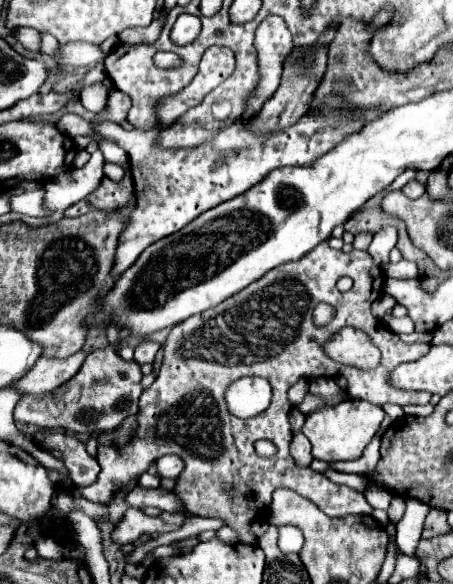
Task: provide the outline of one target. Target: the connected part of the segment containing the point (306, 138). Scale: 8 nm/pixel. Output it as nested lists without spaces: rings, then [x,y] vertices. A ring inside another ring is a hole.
[[[268,16],[262,22],[262,26],[256,30],[254,46],[258,52],[260,82],[252,92],[252,96],[246,100],[244,116],[240,116],[240,120],[234,120],[228,128],[222,128],[216,138],[208,140],[208,144],[200,144],[196,148],[160,148],[158,138],[162,126],[170,126],[186,110],[200,104],[210,90],[214,90],[234,71],[234,52],[222,46],[212,46],[206,50],[200,62],[200,72],[196,74],[196,78],[188,88],[160,100],[158,104],[160,124],[154,130],[134,128],[128,132],[128,130],[120,130],[120,126],[112,122],[102,122],[92,126],[94,132],[118,142],[120,148],[126,150],[130,158],[134,190],[136,190],[136,206],[130,212],[130,224],[122,232],[118,242],[116,262],[112,268],[114,278],[118,278],[124,270],[128,270],[150,244],[182,230],[186,224],[190,224],[194,218],[214,208],[216,204],[222,204],[234,196],[244,194],[260,180],[264,180],[264,176],[268,176],[268,172],[272,172],[274,168],[310,164],[318,160],[324,152],[330,152],[332,146],[340,144],[344,136],[350,136],[352,132],[360,132],[364,124],[370,124],[372,120],[378,120],[384,114],[382,108],[358,108],[352,102],[348,102],[344,96],[330,94],[322,98],[314,110],[304,114],[300,122],[284,128],[282,132],[268,134],[268,136],[260,136],[252,132],[250,130],[252,120],[256,118],[264,102],[268,102],[276,92],[282,76],[284,58],[290,54],[294,44],[286,22],[280,16]]]

